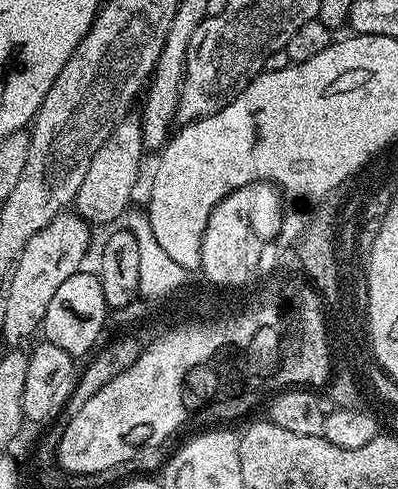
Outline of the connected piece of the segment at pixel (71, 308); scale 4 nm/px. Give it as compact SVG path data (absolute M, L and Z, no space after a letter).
M80 271L64 280L55 295L52 295L40 328L43 332L45 331L44 340L55 343L55 347L61 347L74 359L81 359L92 354L95 349L93 344L97 340L98 342L102 340L101 332L105 329L105 313L107 314L107 306L103 299L100 276L96 272Z

